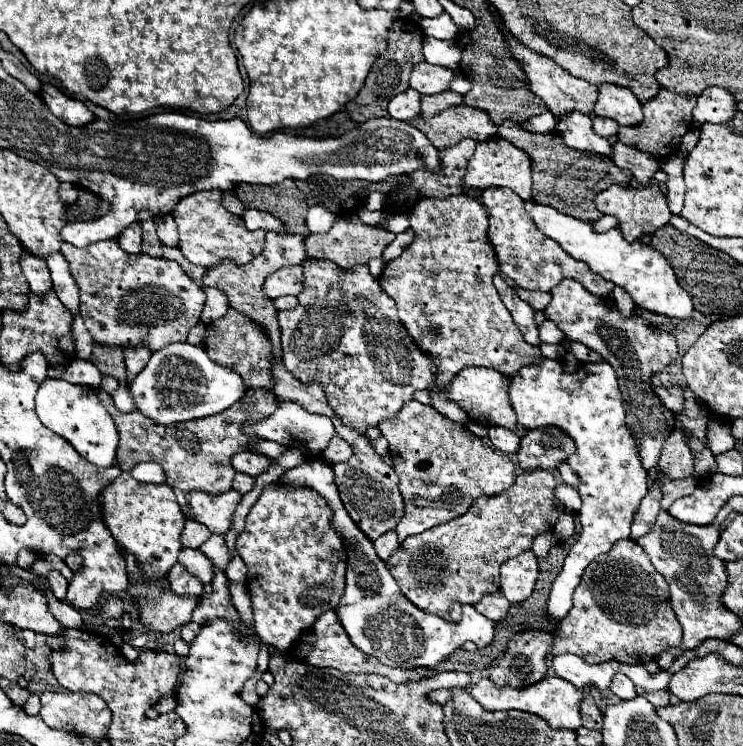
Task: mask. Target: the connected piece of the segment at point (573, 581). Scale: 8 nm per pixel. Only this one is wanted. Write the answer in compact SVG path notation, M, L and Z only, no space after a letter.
M542 359L536 365L522 367L518 377L512 379L510 401L520 425L528 429L544 425L562 427L562 431L576 439L578 447L576 455L568 457L568 465L582 479L582 487L578 487L582 497L582 509L578 511L582 535L572 545L548 599L548 615L562 619L572 607L572 593L588 563L594 557L608 553L616 541L630 537L630 525L638 503L648 493L648 475L638 459L634 439L630 439L630 431L624 427L624 400L614 369L606 361L582 363L576 373L566 373L564 365L552 359Z

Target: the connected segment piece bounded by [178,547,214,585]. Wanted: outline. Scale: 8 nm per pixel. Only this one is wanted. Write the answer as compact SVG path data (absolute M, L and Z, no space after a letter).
M188 547L180 549L180 553L178 553L178 563L184 565L186 571L192 573L194 577L198 577L204 585L208 585L210 579L212 579L212 575L214 575L214 573L212 573L212 563L210 563L210 559L208 559L200 549L188 549Z

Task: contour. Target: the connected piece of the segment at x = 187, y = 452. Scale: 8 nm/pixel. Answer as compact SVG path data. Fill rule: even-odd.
M98 389L98 399L100 403L108 403L108 411L118 427L120 433L120 445L116 451L116 461L122 471L132 471L136 463L142 461L154 461L162 465L166 473L166 483L174 489L178 497L178 505L184 511L186 517L194 519L190 513L190 493L192 491L204 491L208 495L220 495L224 491L232 489L232 481L236 471L230 465L232 455L242 453L252 447L252 443L260 441L260 437L250 437L244 433L242 425L248 423L258 423L272 415L282 401L274 397L272 391L268 389L248 389L240 401L236 401L230 409L202 417L202 419L192 419L186 423L162 427L156 423L150 423L142 413L132 411L132 413L120 413L118 409L110 407L110 395L104 389Z

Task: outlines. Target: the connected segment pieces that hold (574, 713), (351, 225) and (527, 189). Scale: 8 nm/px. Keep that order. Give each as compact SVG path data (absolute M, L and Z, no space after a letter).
M484 677L480 679L476 685L472 685L470 695L486 709L486 711L502 711L502 709L520 709L520 711L528 711L528 713L536 713L542 719L546 719L548 723L552 723L552 727L560 727L560 729L578 729L582 727L582 715L580 715L580 703L584 699L584 689L574 687L570 681L562 679L562 677L544 677L538 683L526 685L526 687L498 687L494 685L492 679Z
M358 215L338 217L332 229L324 235L308 235L306 237L306 257L308 259L328 259L344 269L352 269L358 263L368 263L374 257L382 257L382 251L388 243L392 243L396 235L384 231L380 227L370 227L360 221Z
M494 137L478 143L464 177L464 187L468 189L488 189L488 187L508 187L524 201L532 199L532 161L524 149L514 147L510 141Z

